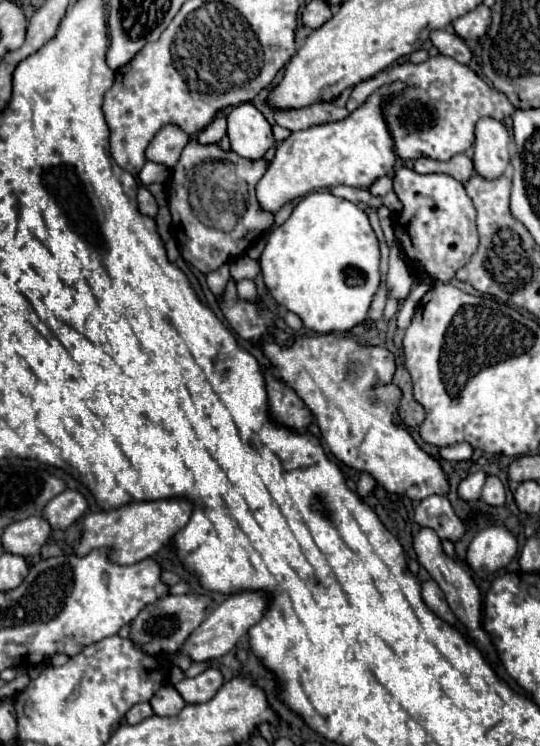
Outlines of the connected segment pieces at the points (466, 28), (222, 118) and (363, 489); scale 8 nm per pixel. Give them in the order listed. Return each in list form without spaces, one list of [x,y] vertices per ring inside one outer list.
[[[478,5],[474,11],[458,17],[452,27],[456,31],[456,35],[460,35],[462,39],[478,39],[486,33],[490,25],[490,9],[486,5]]]
[[[218,115],[206,129],[198,133],[200,143],[218,143],[226,135],[226,115]]]
[[[362,473],[360,475],[360,481],[358,481],[358,495],[360,497],[368,495],[374,489],[374,485],[376,485],[376,481],[372,479],[372,475],[370,473]]]

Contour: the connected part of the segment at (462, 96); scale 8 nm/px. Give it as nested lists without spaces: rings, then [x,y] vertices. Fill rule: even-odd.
[[[444,55],[430,57],[420,65],[400,63],[356,85],[346,101],[346,109],[354,111],[364,103],[364,99],[368,99],[372,87],[382,87],[386,85],[386,81],[392,83],[396,79],[406,83],[406,91],[394,95],[392,101],[386,105],[386,121],[394,137],[396,155],[400,159],[430,157],[436,161],[448,161],[450,157],[464,153],[472,147],[474,125],[478,117],[506,119],[514,113],[514,105],[510,105],[504,93],[488,87],[486,81],[476,75],[468,65],[460,65],[458,61]]]

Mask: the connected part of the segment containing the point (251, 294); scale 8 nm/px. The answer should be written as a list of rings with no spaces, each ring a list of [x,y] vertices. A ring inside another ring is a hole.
[[[250,279],[238,281],[238,295],[240,295],[242,299],[256,301],[256,287],[254,287],[254,281],[250,281]]]

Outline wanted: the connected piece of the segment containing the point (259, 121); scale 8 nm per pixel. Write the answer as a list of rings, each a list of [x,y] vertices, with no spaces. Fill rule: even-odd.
[[[240,103],[230,111],[228,137],[232,151],[246,159],[260,159],[274,145],[270,123],[252,103]]]

